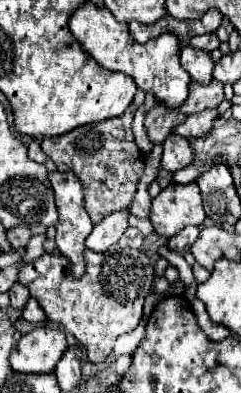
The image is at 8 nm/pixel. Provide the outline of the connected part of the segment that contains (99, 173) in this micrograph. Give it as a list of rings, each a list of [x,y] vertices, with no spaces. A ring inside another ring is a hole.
[[[128,106],[128,110],[118,118],[86,124],[58,138],[42,138],[42,150],[56,168],[72,170],[80,178],[86,212],[94,224],[98,224],[104,216],[130,206],[138,180],[144,172],[144,154],[138,150],[132,134],[134,112],[136,108]]]

